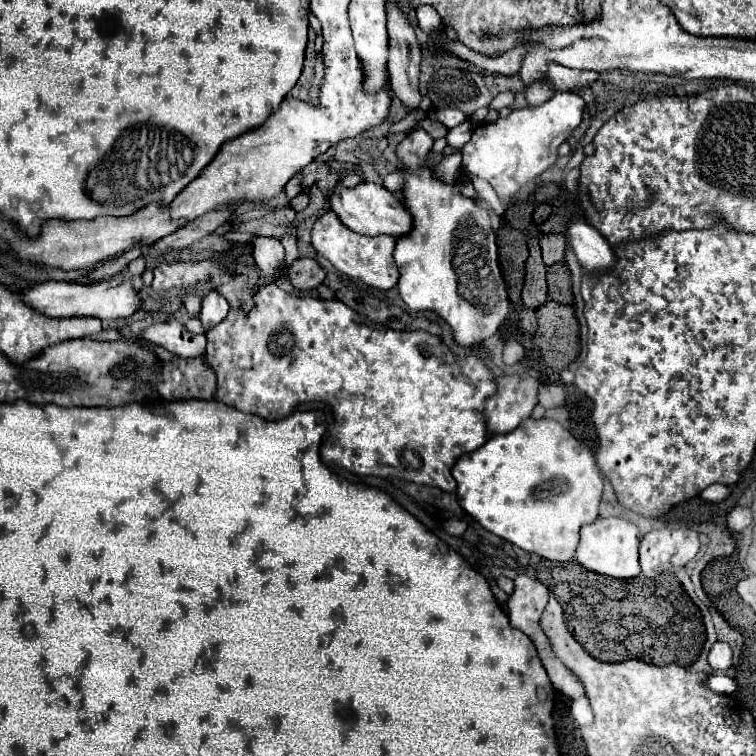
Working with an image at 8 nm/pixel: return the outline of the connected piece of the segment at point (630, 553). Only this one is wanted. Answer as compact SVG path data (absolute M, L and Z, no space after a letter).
M597 517L595 523L581 527L581 541L575 551L575 559L595 573L603 573L617 579L631 579L641 573L639 567L639 529L627 519L621 517Z

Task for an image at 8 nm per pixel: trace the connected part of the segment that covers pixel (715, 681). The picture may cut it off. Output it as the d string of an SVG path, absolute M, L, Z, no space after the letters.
M715 673L707 679L707 687L715 693L721 693L721 695L731 695L737 691L737 683L735 679L727 677L727 675L721 675L721 673Z

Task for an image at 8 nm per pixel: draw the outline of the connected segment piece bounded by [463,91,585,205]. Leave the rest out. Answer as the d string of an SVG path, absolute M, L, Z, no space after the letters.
M555 93L549 101L537 107L515 109L507 117L499 117L495 123L481 123L475 127L471 141L463 147L463 173L469 177L487 179L497 191L503 203L511 203L511 197L537 175L547 171L555 159L559 145L575 131L583 119L585 101L573 93Z

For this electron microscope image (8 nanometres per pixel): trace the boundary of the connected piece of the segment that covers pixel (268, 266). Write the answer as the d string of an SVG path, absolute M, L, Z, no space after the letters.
M257 235L251 241L251 245L253 245L255 263L267 277L267 283L273 283L275 277L279 277L283 271L283 255L285 255L283 245L277 239L267 239L261 235Z

